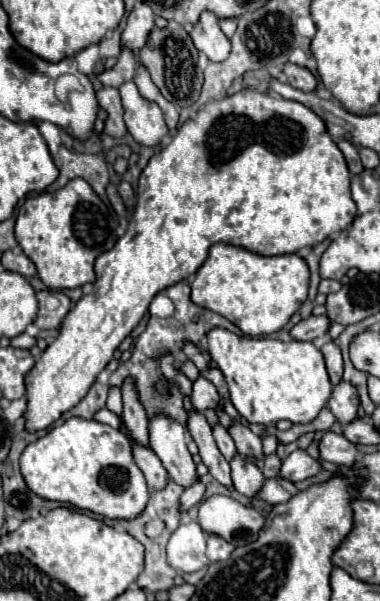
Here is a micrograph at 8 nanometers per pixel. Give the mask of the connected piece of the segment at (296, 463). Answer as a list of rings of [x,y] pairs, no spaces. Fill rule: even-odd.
[[[295,451],[295,453],[291,453],[291,455],[283,461],[283,465],[281,465],[281,477],[283,477],[283,479],[289,479],[289,481],[293,481],[293,483],[305,481],[305,479],[317,475],[319,471],[321,471],[319,463],[317,463],[313,457],[309,457],[305,451]]]

